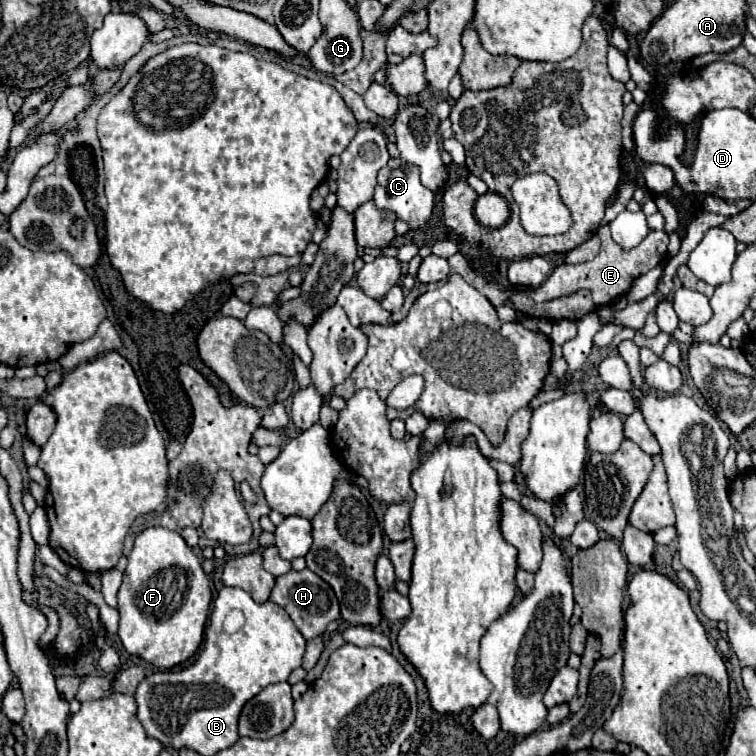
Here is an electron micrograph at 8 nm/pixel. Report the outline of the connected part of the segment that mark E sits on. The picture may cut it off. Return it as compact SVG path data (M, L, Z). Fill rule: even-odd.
M607 224L599 228L599 238L601 238L601 252L597 254L595 260L583 264L559 264L541 286L529 288L529 298L533 298L535 302L545 302L559 296L575 294L579 290L591 290L591 296L597 306L613 304L619 296L625 296L629 292L635 278L643 276L647 270L651 270L663 260L669 244L669 234L665 230L649 230L649 234L643 238L639 246L625 250L611 238Z

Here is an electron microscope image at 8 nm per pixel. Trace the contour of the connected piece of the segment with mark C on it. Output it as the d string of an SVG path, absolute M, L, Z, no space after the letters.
M391 158L387 166L379 170L377 176L377 186L375 186L375 196L373 196L377 208L385 208L397 214L397 218L409 222L411 228L421 228L431 216L433 210L433 192L425 188L419 180L419 170L417 166L401 160L401 158Z

